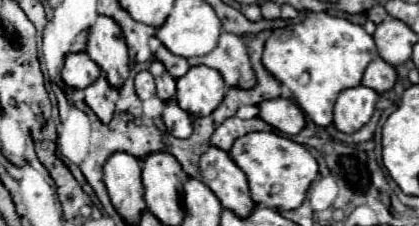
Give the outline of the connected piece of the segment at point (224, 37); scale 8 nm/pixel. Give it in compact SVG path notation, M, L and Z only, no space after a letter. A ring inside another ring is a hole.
M226 31L220 35L218 47L212 53L208 53L204 57L192 57L192 59L188 59L188 63L190 65L208 65L208 67L220 71L226 85L230 85L230 87L250 89L256 83L244 39L238 35L226 33Z

